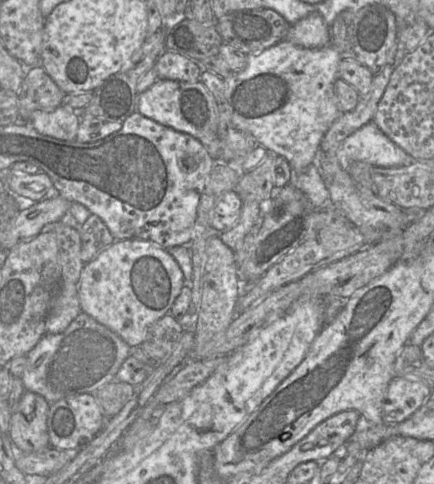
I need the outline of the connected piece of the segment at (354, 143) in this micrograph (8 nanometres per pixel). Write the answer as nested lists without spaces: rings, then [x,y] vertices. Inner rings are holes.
[[[373,120],[348,136],[343,141],[336,157],[341,167],[345,169],[347,164],[354,161],[381,168],[408,166],[415,161],[393,143]]]

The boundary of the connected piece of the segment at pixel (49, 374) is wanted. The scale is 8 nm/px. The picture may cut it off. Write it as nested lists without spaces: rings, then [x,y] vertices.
[[[81,312],[63,332],[45,334],[26,354],[27,362],[20,378],[26,391],[42,396],[50,404],[72,395],[94,394],[115,380],[122,363],[131,353],[131,347],[121,337]]]

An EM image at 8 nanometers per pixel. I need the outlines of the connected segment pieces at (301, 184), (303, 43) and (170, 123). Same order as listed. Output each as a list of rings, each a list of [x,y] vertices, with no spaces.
[[[314,165],[308,166],[301,173],[294,173],[292,170],[291,184],[307,196],[314,208],[331,207],[328,189]]]
[[[313,12],[292,24],[285,40],[304,48],[321,48],[330,44],[329,26]]]
[[[157,79],[149,89],[138,95],[136,110],[165,127],[193,136],[206,148],[215,163],[221,162],[221,141],[218,137],[220,108],[200,81],[188,83]]]

